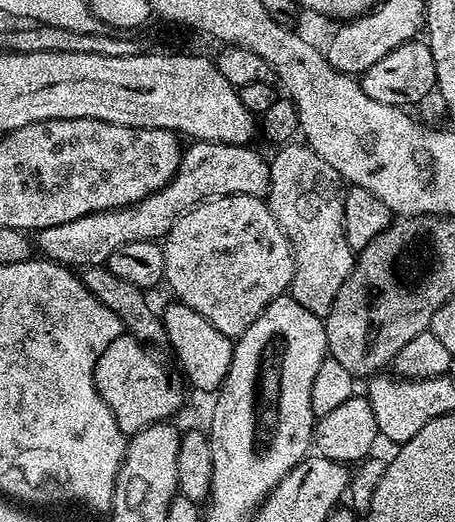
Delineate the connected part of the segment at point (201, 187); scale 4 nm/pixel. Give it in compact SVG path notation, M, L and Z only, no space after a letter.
M198 142L184 147L175 176L151 196L118 210L104 210L67 224L36 231L35 250L40 257L70 268L105 266L115 248L128 242L151 242L165 235L191 208L210 198L223 196L255 196L265 198L269 192L269 162L252 145L236 146L222 142Z

